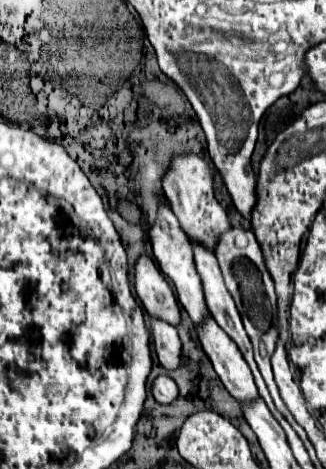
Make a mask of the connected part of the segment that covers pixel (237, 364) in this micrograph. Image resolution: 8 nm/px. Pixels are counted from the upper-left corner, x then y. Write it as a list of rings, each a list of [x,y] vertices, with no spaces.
[[[212,317],[198,329],[198,337],[230,395],[238,401],[258,399],[258,389],[246,359],[242,357],[238,345],[218,327]]]

